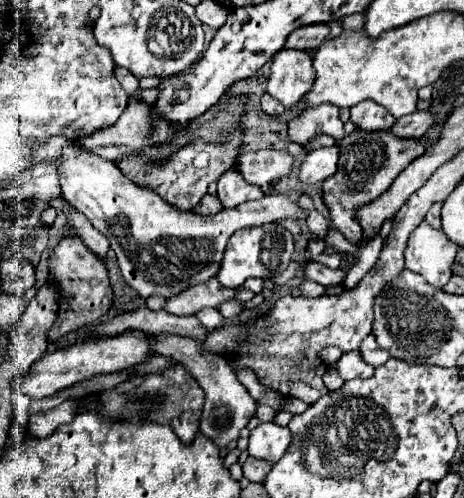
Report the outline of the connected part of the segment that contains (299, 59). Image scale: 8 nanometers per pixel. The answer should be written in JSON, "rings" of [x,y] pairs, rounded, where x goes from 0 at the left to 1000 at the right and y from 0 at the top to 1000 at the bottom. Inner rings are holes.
{"rings":[[[610,96],[588,112],[575,185],[597,197],[614,217],[631,217],[675,173],[679,145],[670,112],[657,100]]]}

